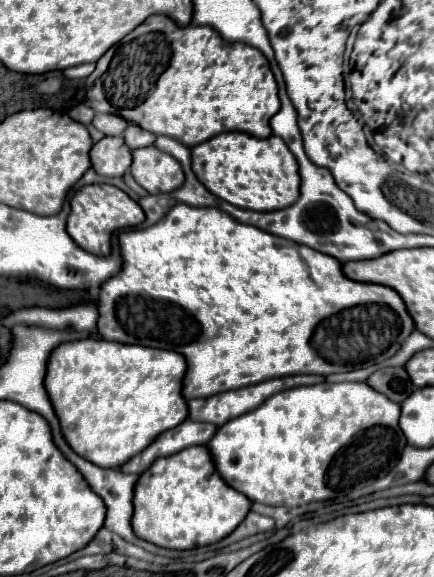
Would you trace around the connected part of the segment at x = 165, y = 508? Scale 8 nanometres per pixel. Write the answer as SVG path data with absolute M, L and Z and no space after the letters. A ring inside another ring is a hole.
M205 446L185 448L173 456L161 456L135 482L133 532L151 544L173 550L191 550L219 542L231 534L249 512L249 500L223 482Z

